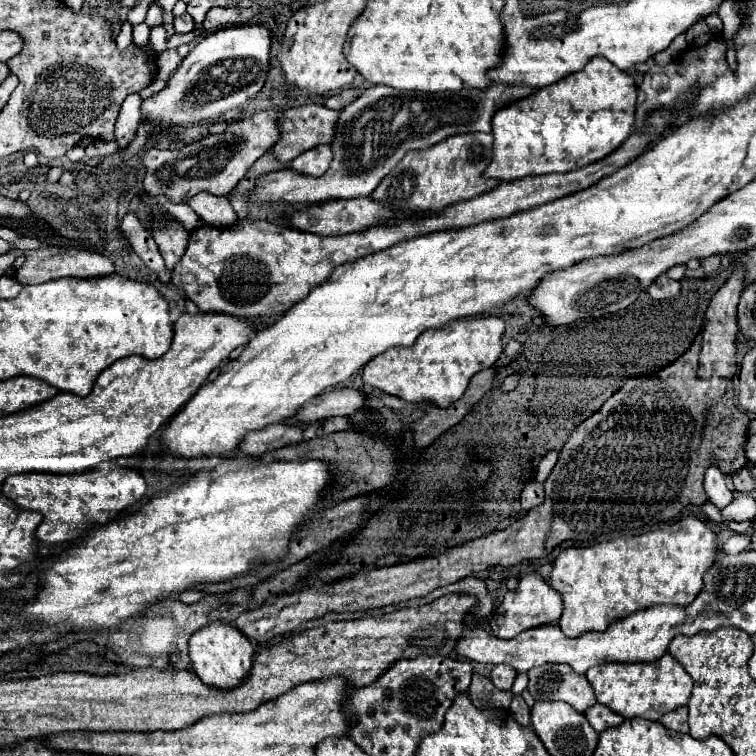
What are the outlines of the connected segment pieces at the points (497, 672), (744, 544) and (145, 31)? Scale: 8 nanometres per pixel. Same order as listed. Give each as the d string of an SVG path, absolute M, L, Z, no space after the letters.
M496 665L496 667L492 669L492 675L490 675L492 683L494 683L498 689L504 689L504 691L508 691L508 689L512 687L514 677L516 677L516 671L512 671L512 667L506 667L506 665Z
M735 534L724 543L724 545L721 547L721 550L727 554L736 555L742 551L748 550L751 541L750 536Z
M140 23L134 27L134 43L140 47L148 45L148 37L150 37L150 27L146 23Z

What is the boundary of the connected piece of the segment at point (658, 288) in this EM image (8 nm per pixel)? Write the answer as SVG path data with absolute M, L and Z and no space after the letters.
M662 273L650 287L648 287L648 293L652 295L652 299L668 299L668 297L674 297L676 293L680 291L680 283L670 279L666 273Z

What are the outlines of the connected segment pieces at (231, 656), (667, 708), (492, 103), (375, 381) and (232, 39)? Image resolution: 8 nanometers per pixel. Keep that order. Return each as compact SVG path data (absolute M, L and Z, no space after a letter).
M212 621L202 627L194 637L190 637L190 661L194 673L200 677L202 683L218 689L236 689L236 685L240 685L252 669L252 655L252 643L228 623Z
M666 653L656 663L606 663L586 671L586 677L596 693L598 703L610 707L614 713L632 719L642 717L658 721L662 715L684 707L692 693L692 677Z
M494 83L486 91L460 89L454 93L420 93L420 91L396 91L384 85L372 85L362 95L340 111L340 121L334 137L334 159L322 177L300 175L292 169L268 173L260 177L252 203L256 201L286 201L294 203L318 203L328 199L354 199L368 197L378 187L396 163L408 151L420 151L440 143L446 137L458 133L490 133L492 117L498 109L528 97L534 93L528 85Z
M500 317L456 319L440 329L426 329L412 347L390 347L364 365L364 385L410 403L450 407L460 399L474 373L492 367L502 353L504 321Z
M268 23L222 27L206 35L172 71L166 87L142 101L142 115L150 119L152 131L156 131L156 123L196 125L240 107L264 87L270 69L270 47L272 27Z

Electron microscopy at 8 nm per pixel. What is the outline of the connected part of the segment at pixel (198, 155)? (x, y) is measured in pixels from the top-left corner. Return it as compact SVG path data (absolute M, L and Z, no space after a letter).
M266 109L246 119L228 121L228 129L224 133L208 135L196 143L184 145L182 149L148 149L140 159L142 167L146 169L144 189L152 195L168 195L172 203L184 203L188 197L200 191L208 191L212 195L230 193L248 173L248 169L280 141L280 119L282 113L278 109Z

